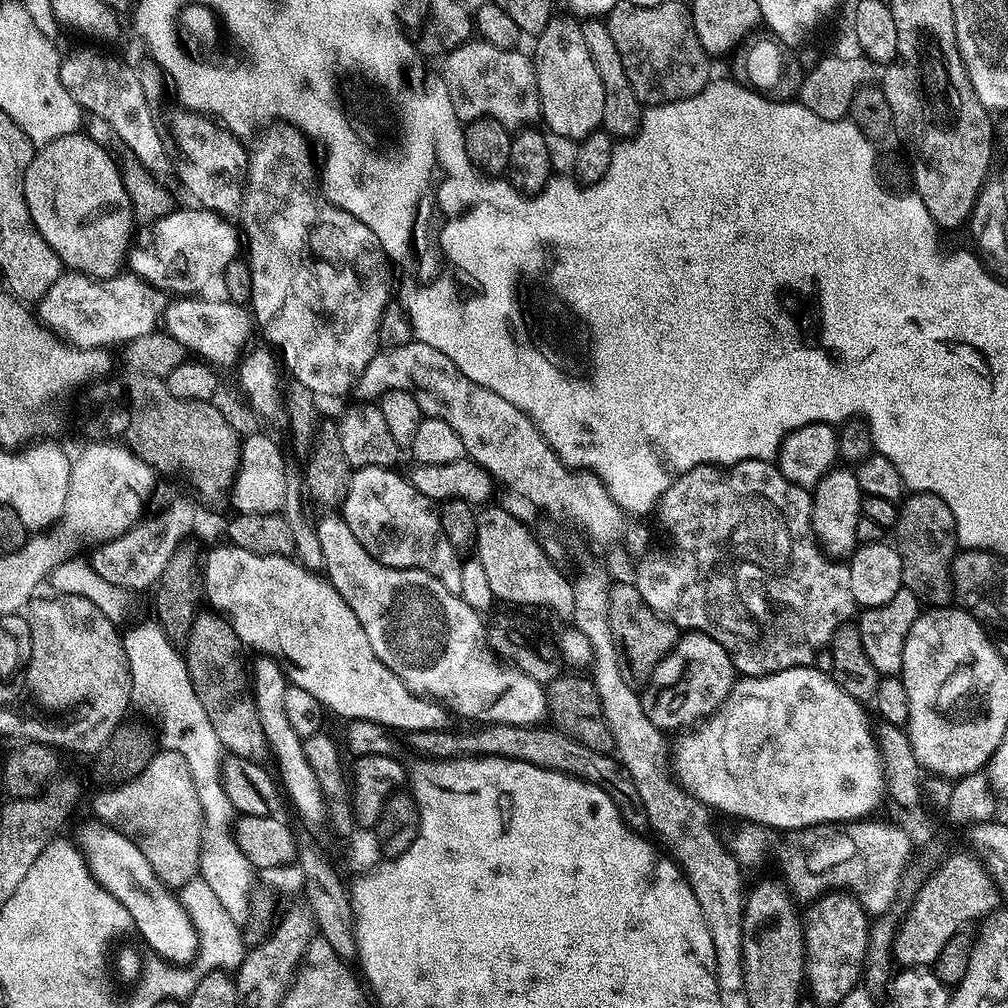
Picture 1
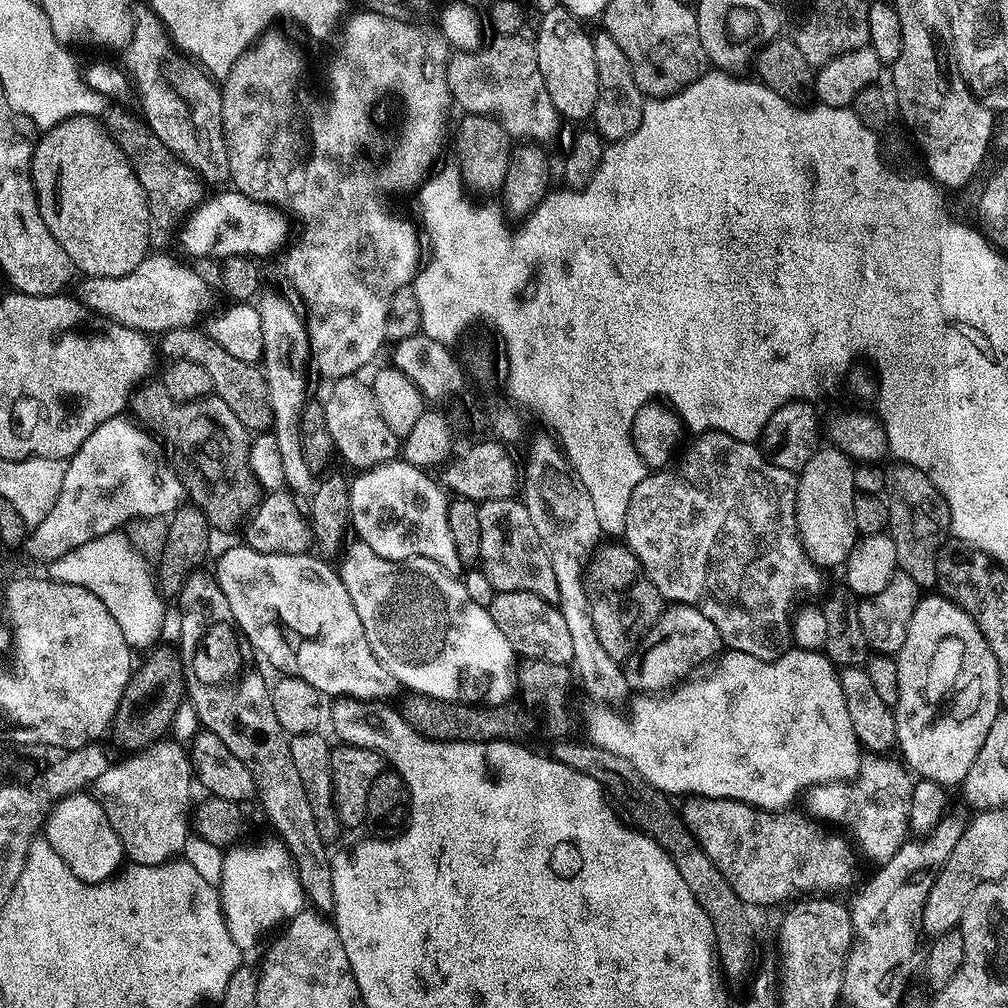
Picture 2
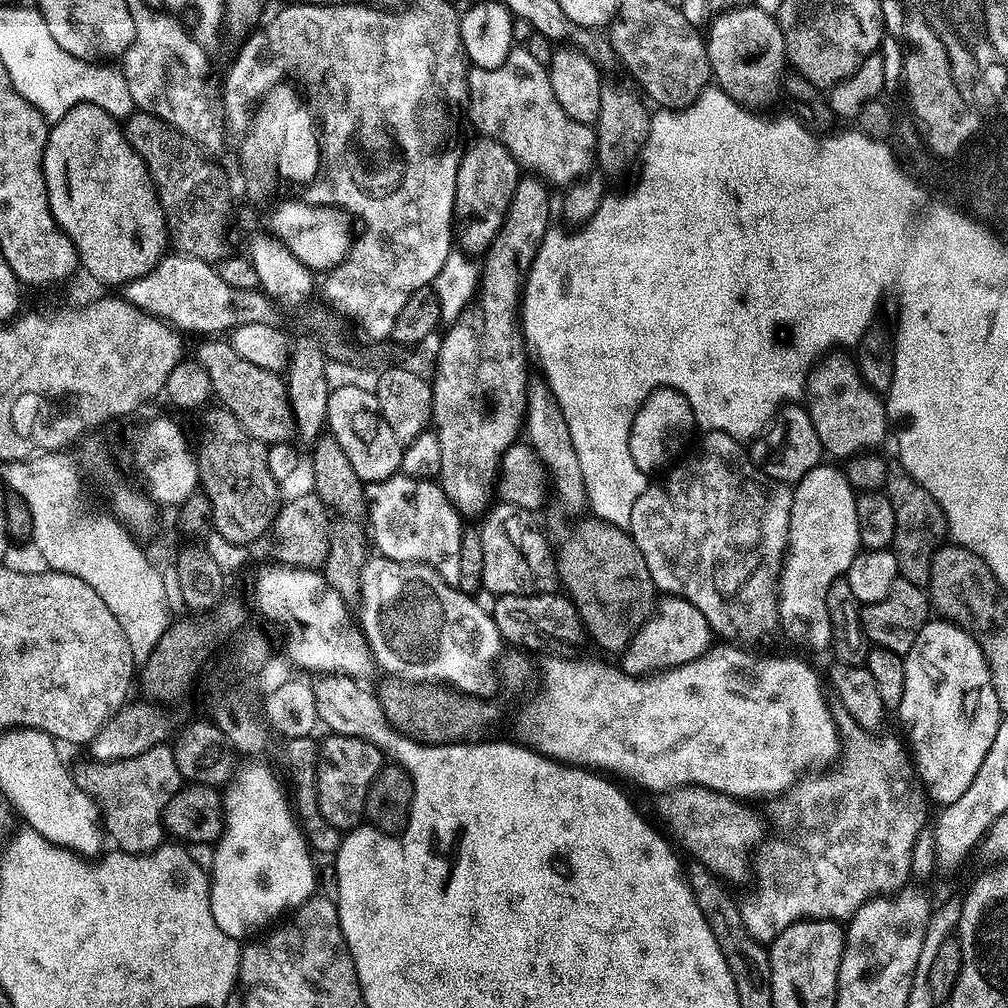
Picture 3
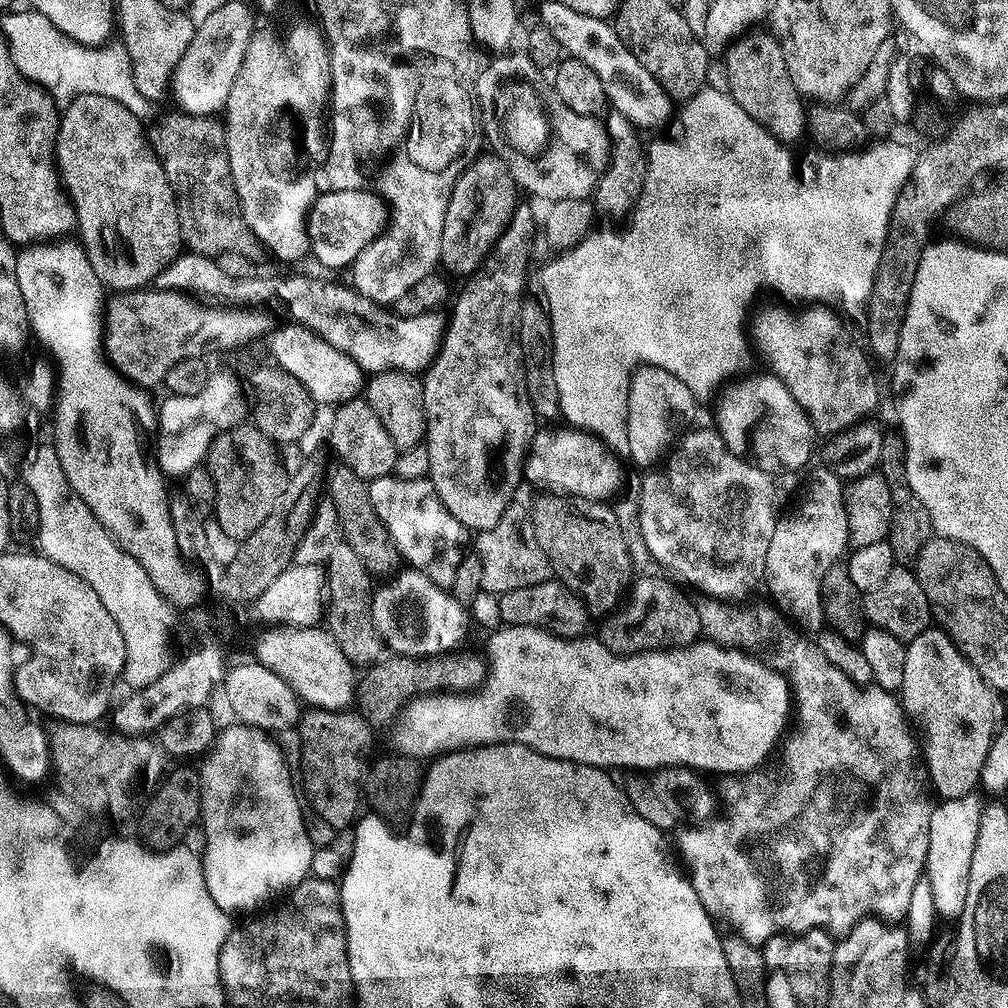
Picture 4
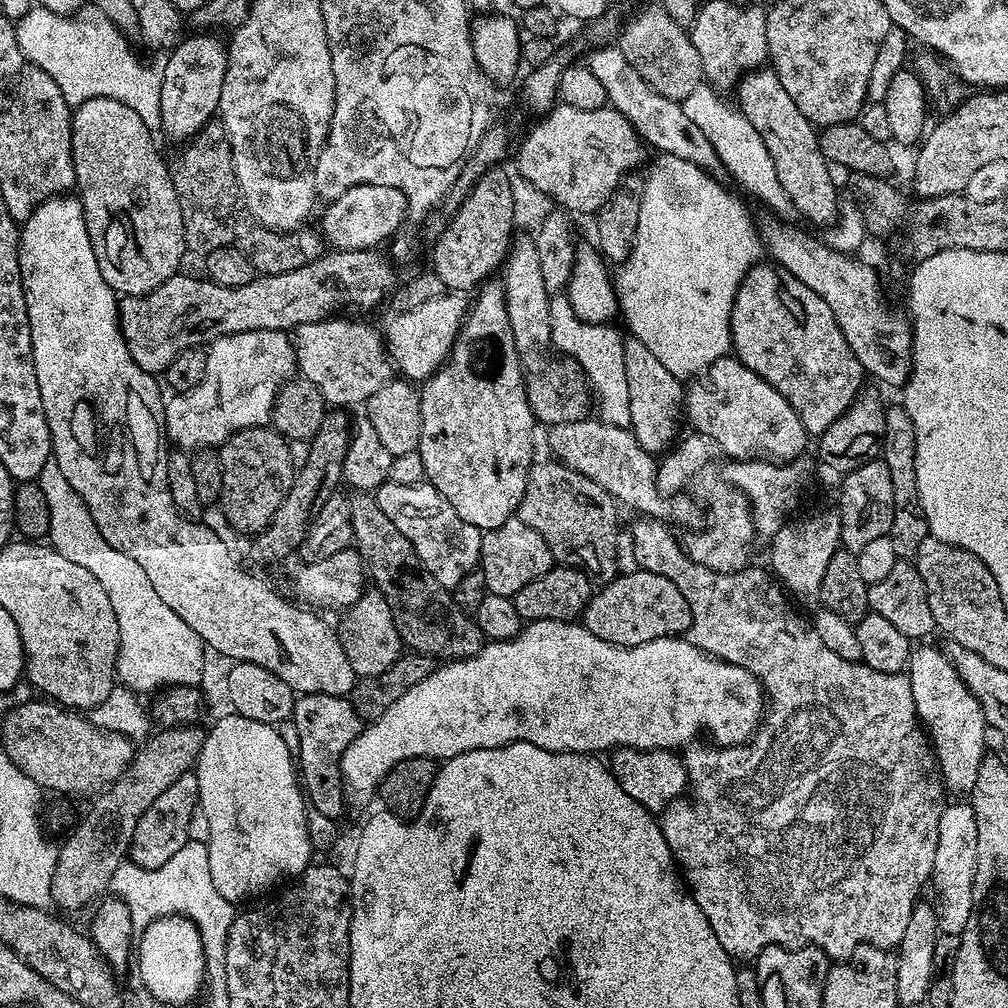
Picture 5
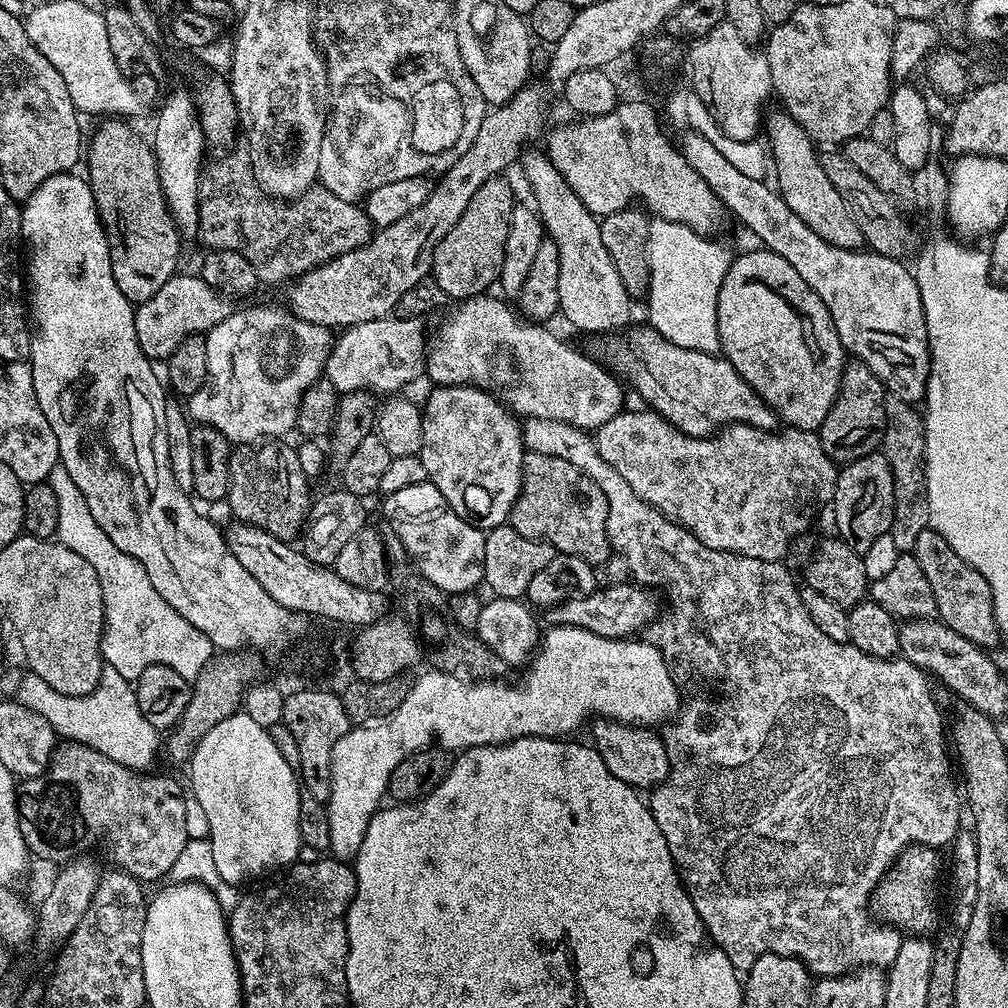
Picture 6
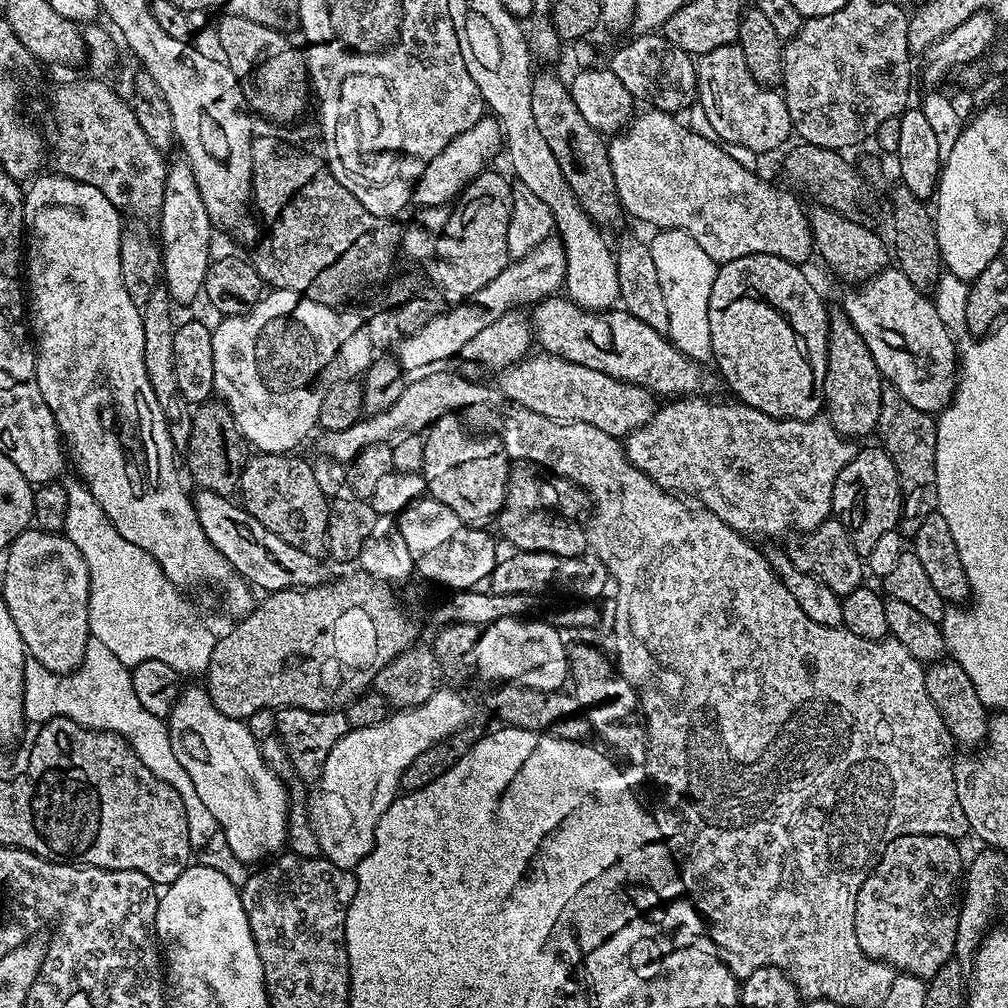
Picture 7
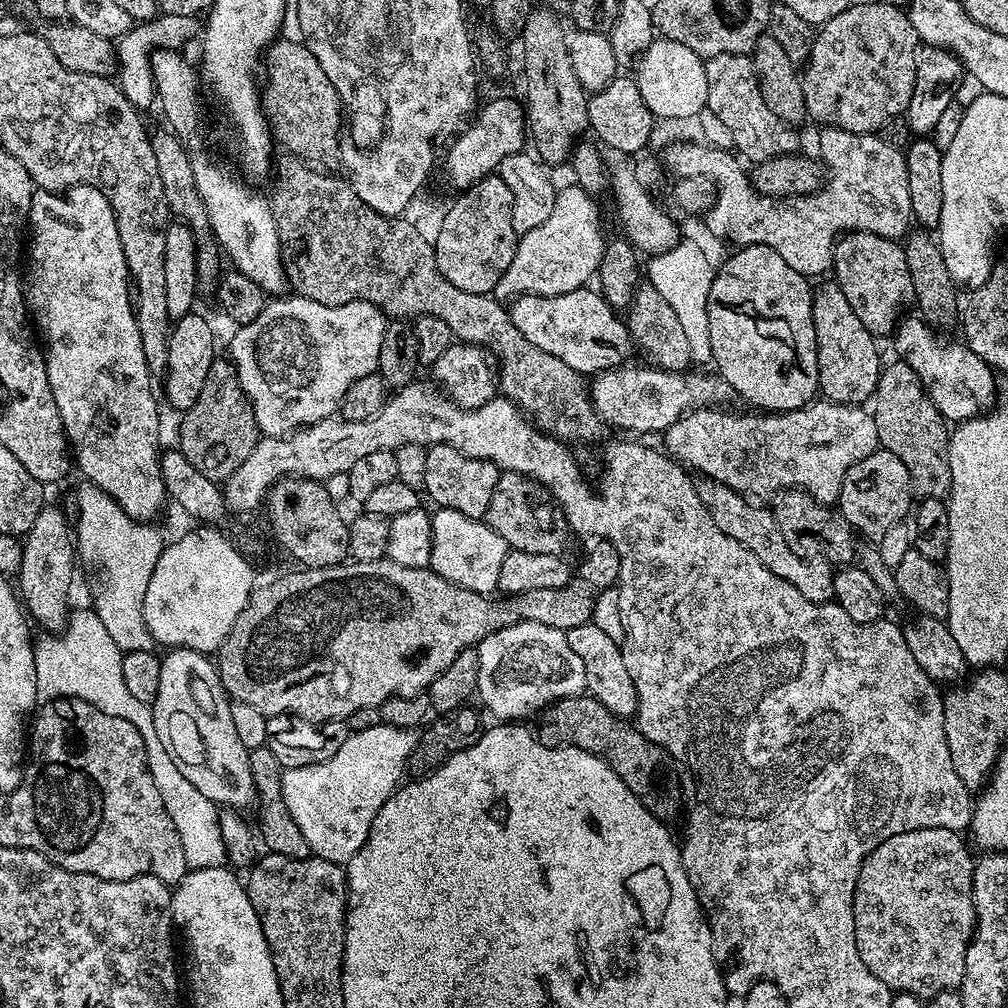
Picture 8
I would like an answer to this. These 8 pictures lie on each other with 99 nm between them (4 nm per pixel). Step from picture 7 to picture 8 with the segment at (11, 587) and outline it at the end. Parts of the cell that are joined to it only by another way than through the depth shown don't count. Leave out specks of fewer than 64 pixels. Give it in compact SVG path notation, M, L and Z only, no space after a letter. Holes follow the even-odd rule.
M41 508L34 526L22 540L22 553L18 577L18 595L33 621L45 624L48 630L63 629L69 615L68 591L72 588L72 556L74 560L74 536L70 524L56 508Z

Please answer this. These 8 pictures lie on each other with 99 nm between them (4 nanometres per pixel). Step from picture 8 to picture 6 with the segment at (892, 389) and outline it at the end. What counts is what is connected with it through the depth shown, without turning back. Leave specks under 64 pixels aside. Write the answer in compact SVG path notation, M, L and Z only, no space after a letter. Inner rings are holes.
M891 394L884 397L882 451L894 474L894 514L890 535L901 554L911 554L918 534L930 524L928 487L924 484L924 417L913 405Z

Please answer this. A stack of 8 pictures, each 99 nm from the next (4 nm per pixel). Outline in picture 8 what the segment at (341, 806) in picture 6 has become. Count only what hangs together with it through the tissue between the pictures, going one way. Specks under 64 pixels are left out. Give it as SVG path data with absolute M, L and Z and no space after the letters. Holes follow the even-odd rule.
M381 722L368 729L353 731L352 736L346 737L337 746L336 753L329 760L328 757L321 758L316 764L283 769L280 777L282 782L280 797L284 799L290 810L290 818L298 822L298 830L302 830L302 838L306 838L313 856L321 856L324 860L344 866L368 841L378 810L382 810L382 806L396 791L401 783L400 775L403 774L408 759L417 751L417 733L408 731L412 730L391 722Z

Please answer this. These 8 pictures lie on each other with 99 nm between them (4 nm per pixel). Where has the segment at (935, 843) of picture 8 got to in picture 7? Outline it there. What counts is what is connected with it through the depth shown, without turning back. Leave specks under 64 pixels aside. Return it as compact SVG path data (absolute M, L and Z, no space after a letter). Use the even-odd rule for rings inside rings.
M899 836L886 846L880 861L858 890L858 902L854 910L854 934L858 934L858 946L871 958L889 964L897 973L927 978L956 955L956 935L962 896L962 877L966 872L966 860L960 857L960 848L950 836Z

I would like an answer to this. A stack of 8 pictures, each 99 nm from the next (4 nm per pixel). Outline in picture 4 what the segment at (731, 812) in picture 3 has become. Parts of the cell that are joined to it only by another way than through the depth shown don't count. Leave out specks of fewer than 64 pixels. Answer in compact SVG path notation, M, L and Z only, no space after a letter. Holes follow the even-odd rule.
M664 768L653 774L633 776L636 777L626 784L628 797L634 810L638 810L638 814L642 814L642 818L646 818L650 826L661 830L676 827L679 829L684 825L700 826L717 815L715 814L716 804L718 806L717 793L714 788L712 792L711 786L704 781L707 779L701 773L693 772L691 768Z

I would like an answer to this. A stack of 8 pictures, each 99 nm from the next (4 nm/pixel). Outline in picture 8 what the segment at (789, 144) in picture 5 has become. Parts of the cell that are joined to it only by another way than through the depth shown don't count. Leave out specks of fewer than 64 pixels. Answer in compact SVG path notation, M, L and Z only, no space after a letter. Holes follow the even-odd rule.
M850 232L836 241L832 257L835 283L840 285L846 302L850 302L854 314L862 326L874 338L895 333L901 319L900 307L913 299L910 266L906 266L903 243L890 237L879 237L869 232Z

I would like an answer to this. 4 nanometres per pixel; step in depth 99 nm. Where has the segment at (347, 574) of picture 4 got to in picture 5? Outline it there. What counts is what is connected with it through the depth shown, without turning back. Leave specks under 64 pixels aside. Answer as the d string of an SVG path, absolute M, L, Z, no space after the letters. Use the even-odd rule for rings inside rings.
M364 590L361 597L343 613L344 621L341 622L340 628L338 624L340 645L346 654L346 662L350 662L350 666L360 678L382 675L390 670L402 655L397 617L383 592L372 591Z

